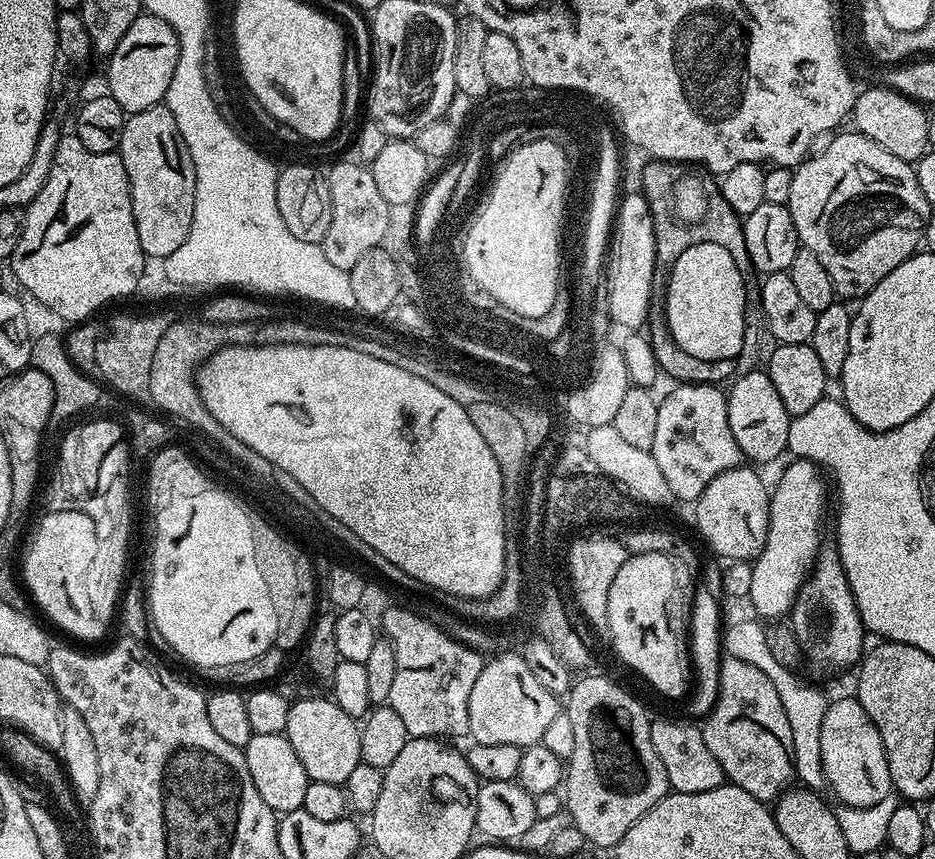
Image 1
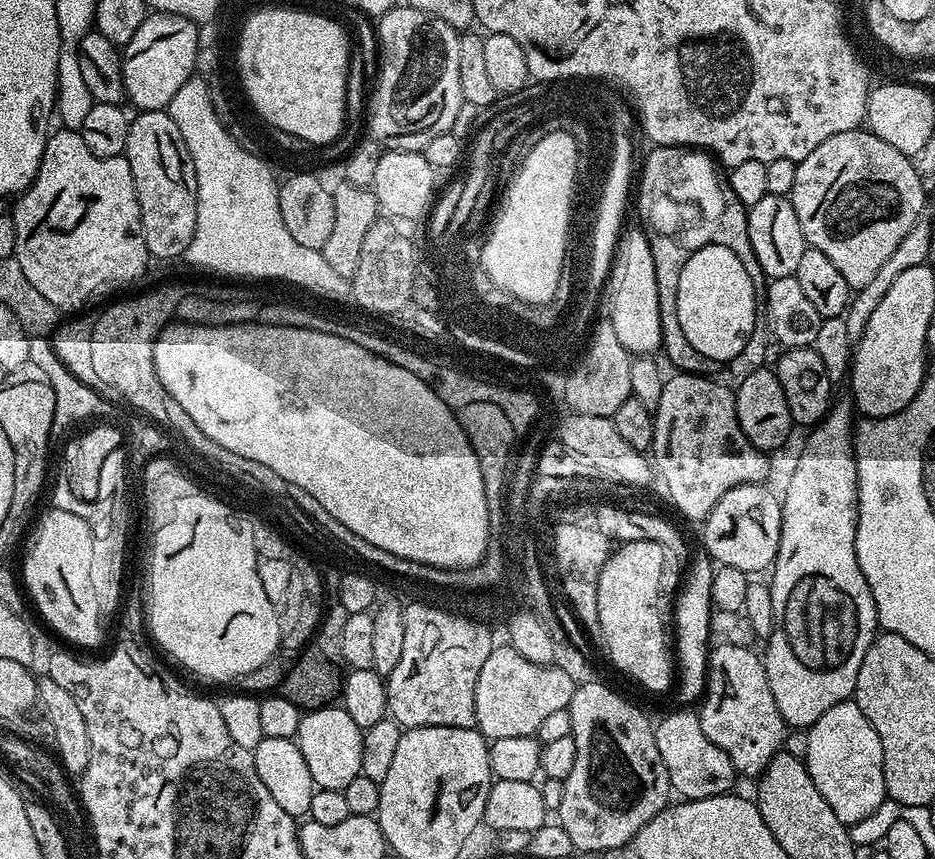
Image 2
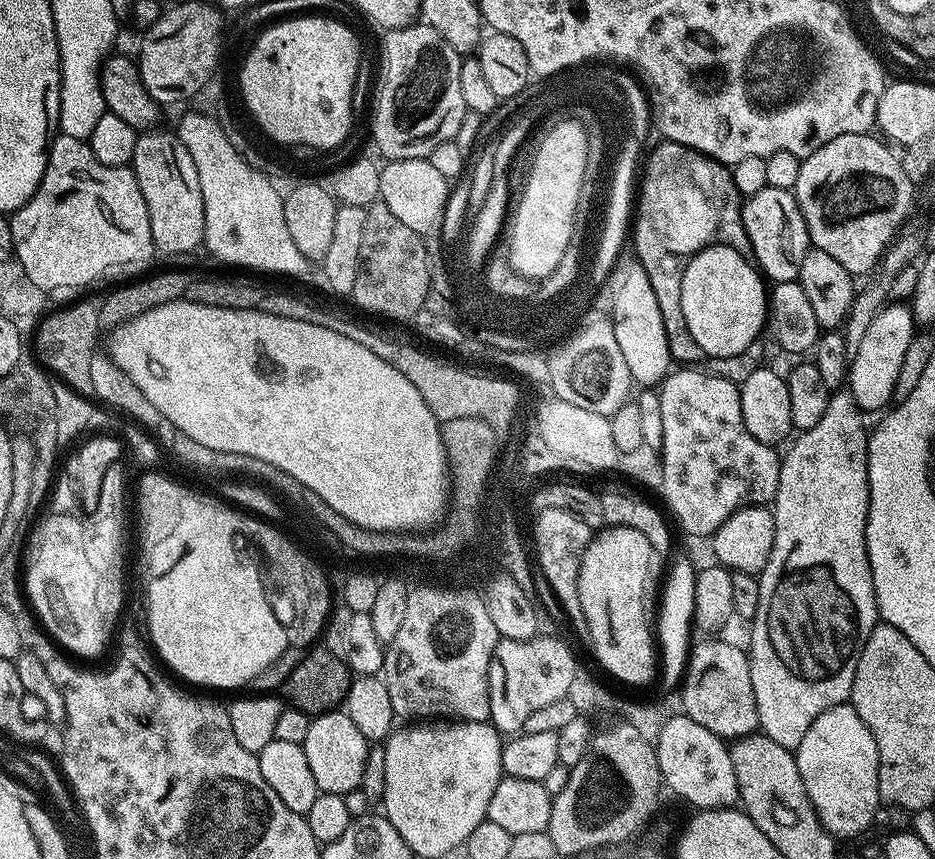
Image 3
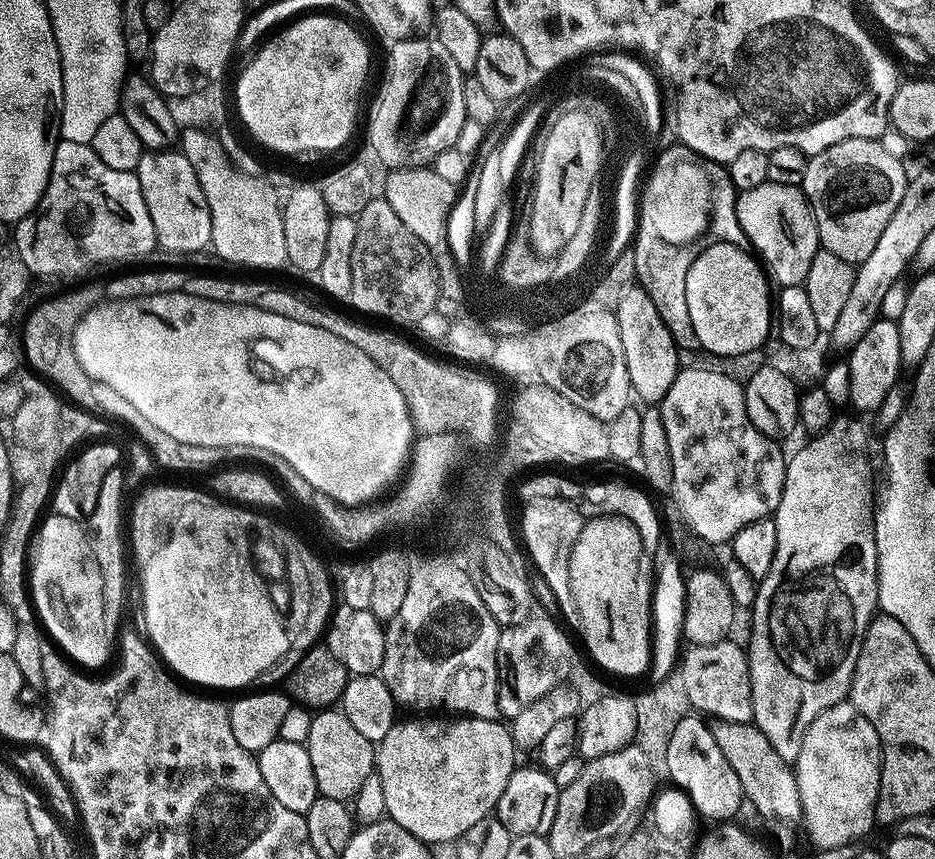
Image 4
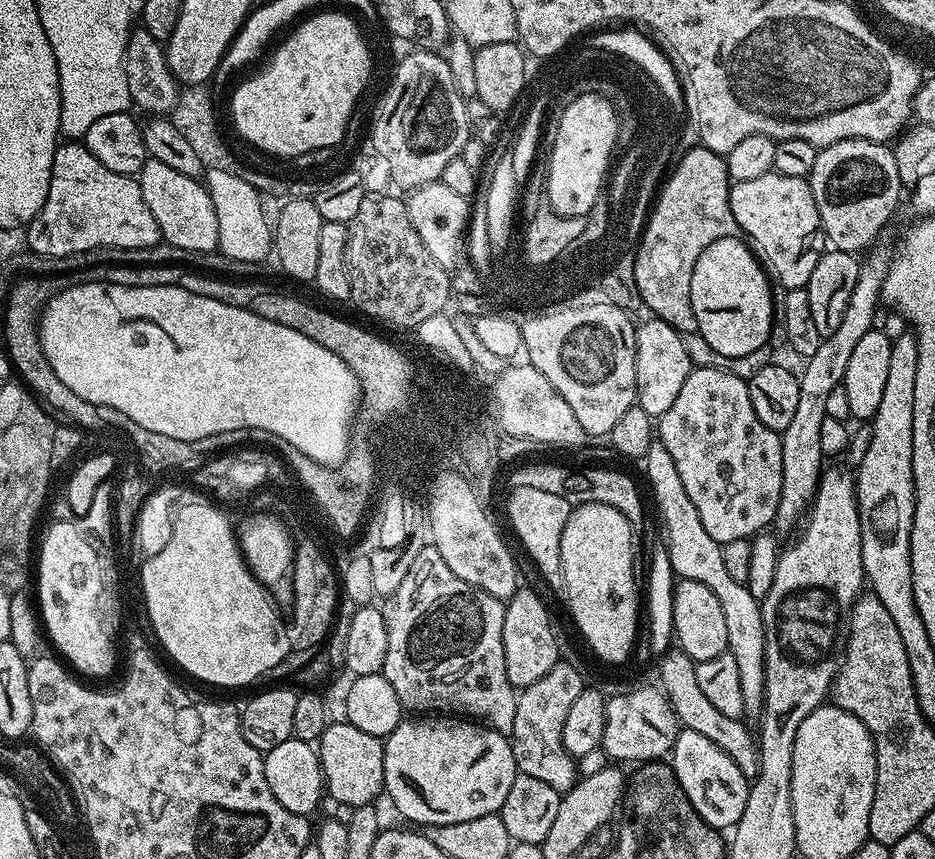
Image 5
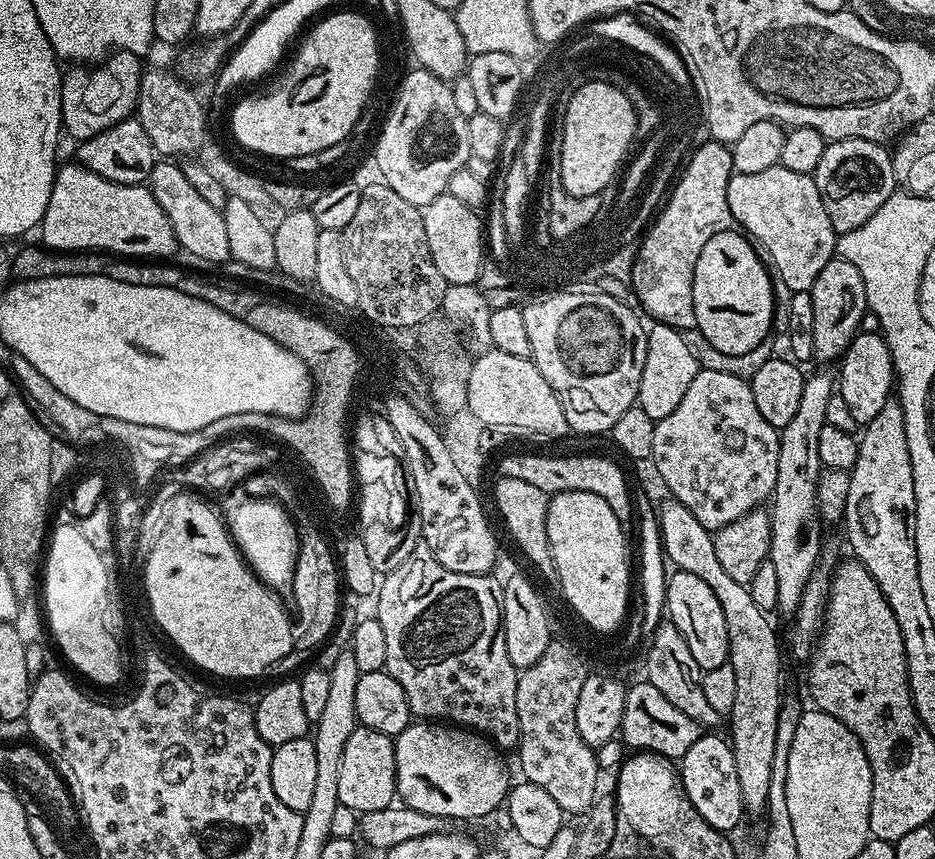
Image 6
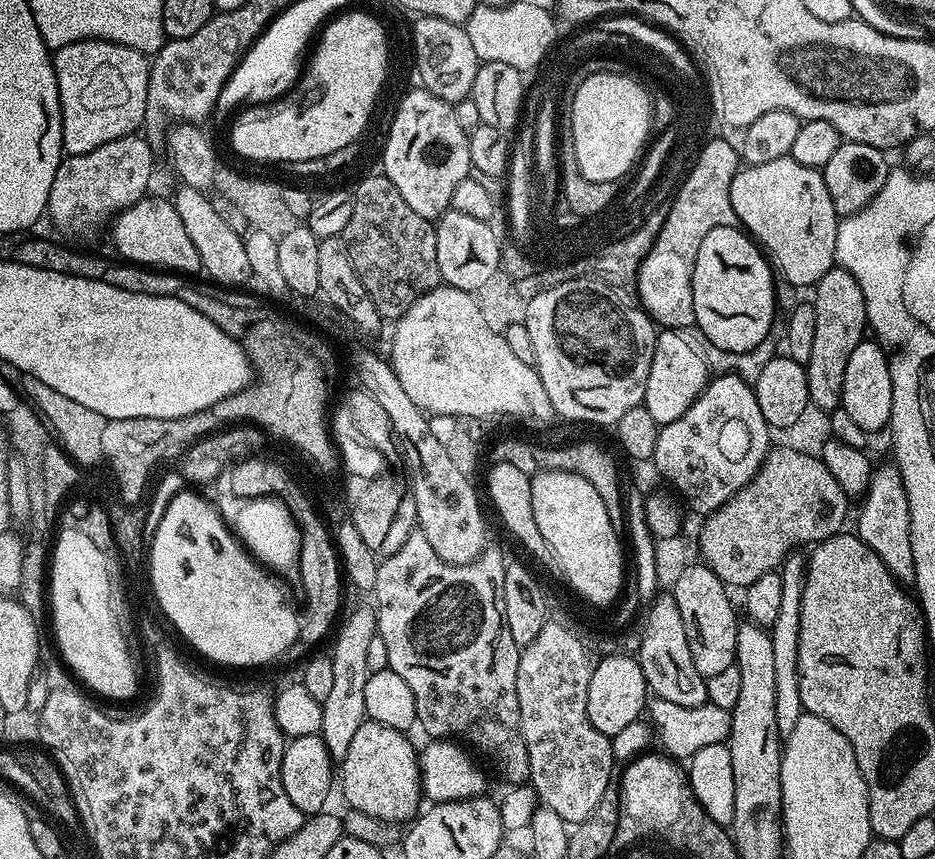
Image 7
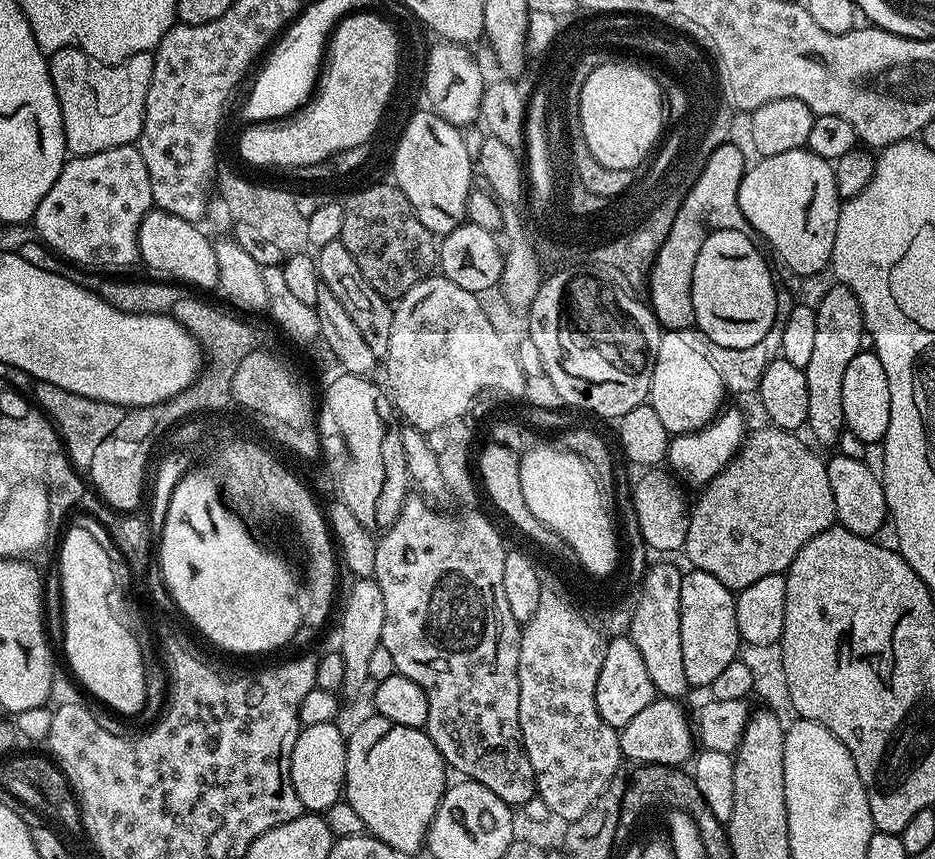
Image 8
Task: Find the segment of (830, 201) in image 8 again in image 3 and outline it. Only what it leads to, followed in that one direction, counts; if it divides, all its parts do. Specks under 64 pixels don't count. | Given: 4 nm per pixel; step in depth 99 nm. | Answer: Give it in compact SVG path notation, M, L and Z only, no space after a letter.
M766 187L758 190L758 194L747 197L742 205L742 218L759 271L769 281L777 284L796 280L800 275L802 258L806 258L808 253L810 241L808 227L802 218L802 210L795 195L789 190Z

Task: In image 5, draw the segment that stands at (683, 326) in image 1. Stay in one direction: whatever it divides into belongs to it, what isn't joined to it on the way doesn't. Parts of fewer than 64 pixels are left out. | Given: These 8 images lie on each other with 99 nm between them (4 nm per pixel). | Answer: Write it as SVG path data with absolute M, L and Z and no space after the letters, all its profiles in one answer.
M722 238L702 250L690 278L690 302L696 331L718 350L718 354L738 358L769 343L772 292L768 289L769 277L766 272L764 277L763 271L757 253L743 239Z

